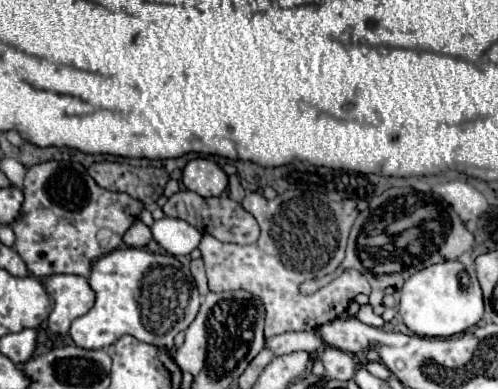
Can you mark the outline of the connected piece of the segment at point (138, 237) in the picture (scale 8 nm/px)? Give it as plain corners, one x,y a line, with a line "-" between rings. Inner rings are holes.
136,220
134,226
126,232
124,236
124,244
126,246
134,246
134,248
144,248
152,238
152,232
150,228
142,222
142,220

